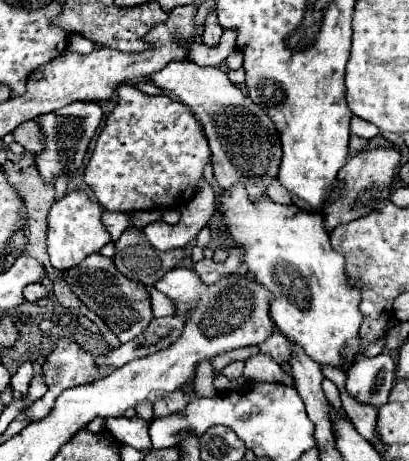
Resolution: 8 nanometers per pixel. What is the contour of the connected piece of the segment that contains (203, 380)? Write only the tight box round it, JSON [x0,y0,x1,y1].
[193,360,219,396]

